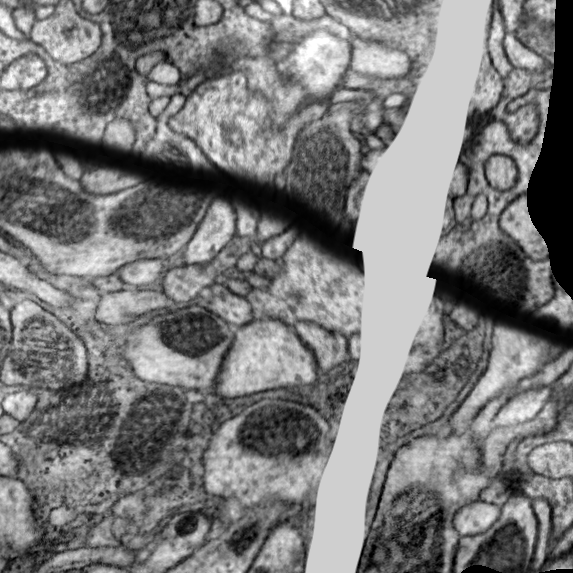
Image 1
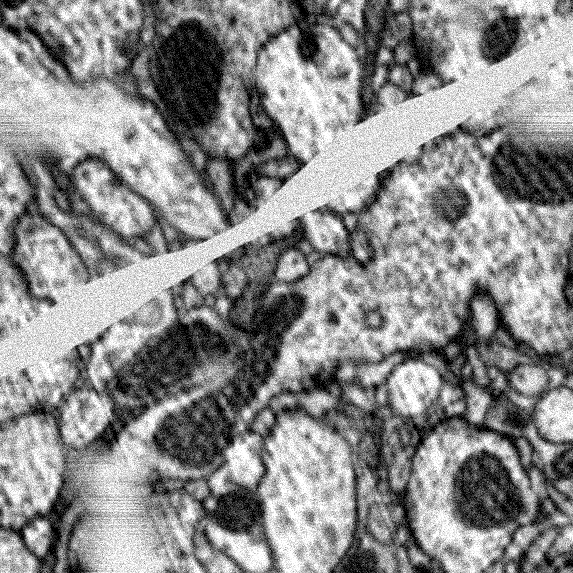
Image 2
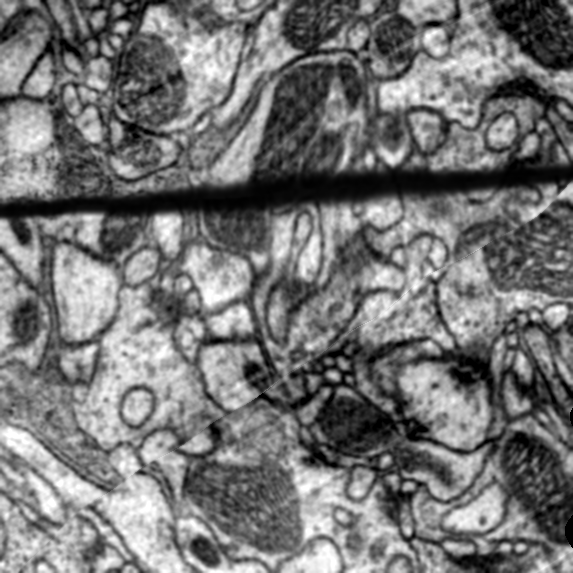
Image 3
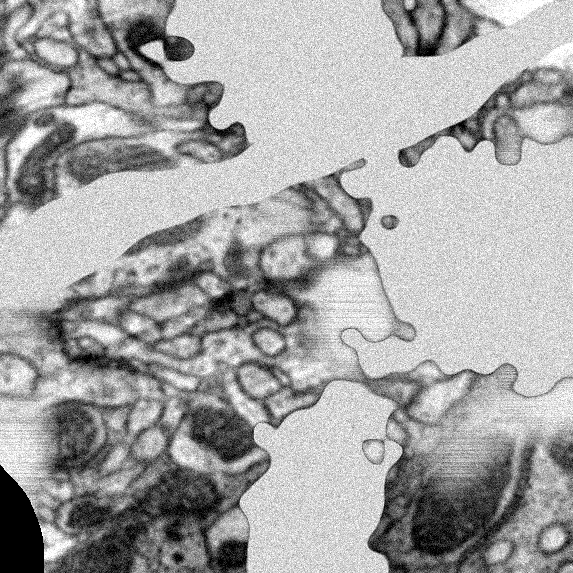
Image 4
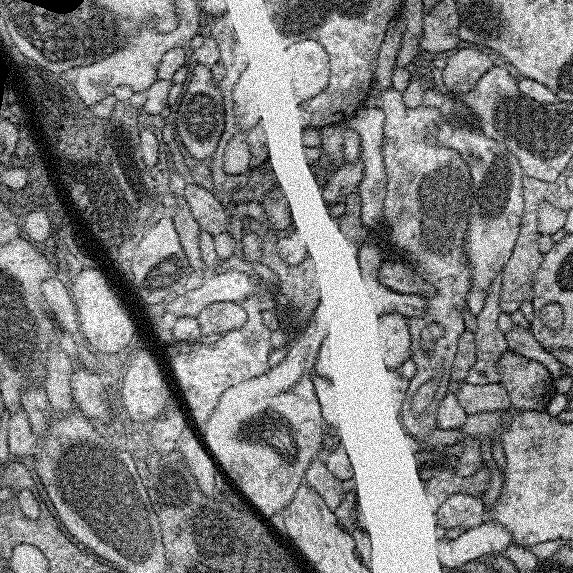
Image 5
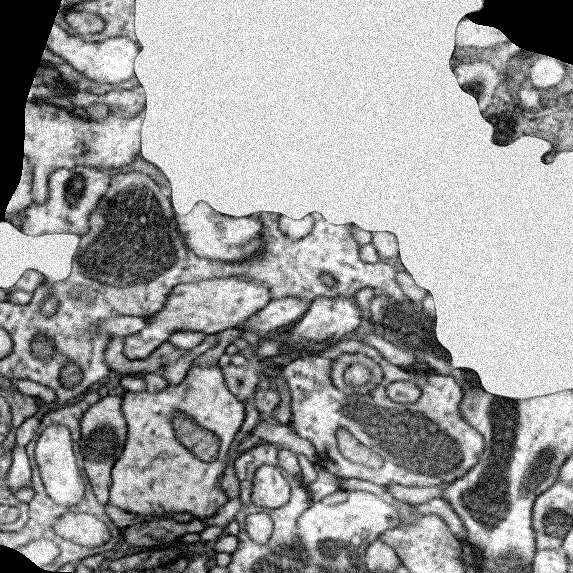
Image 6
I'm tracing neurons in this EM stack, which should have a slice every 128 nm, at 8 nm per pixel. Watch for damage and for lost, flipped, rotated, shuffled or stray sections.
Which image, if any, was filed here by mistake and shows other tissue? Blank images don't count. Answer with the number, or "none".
2

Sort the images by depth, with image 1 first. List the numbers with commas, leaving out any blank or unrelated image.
1, 3, 6, 4, 5

